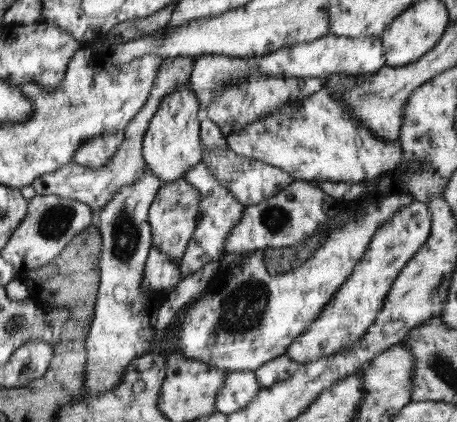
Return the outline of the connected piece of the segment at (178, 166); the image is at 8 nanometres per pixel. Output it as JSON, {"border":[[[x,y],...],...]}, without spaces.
{"border":[[[186,81],[162,99],[159,109],[152,115],[143,137],[142,156],[148,167],[161,181],[184,179],[186,171],[202,161],[201,117],[195,92]]]}

